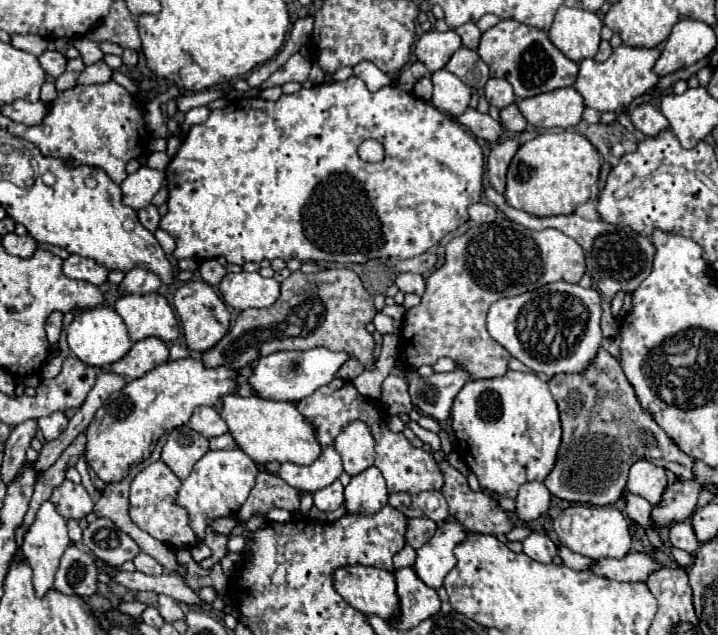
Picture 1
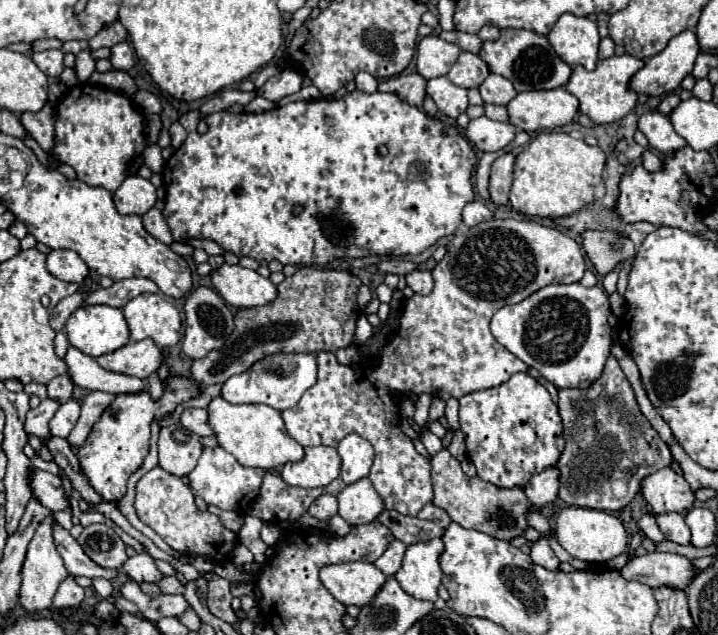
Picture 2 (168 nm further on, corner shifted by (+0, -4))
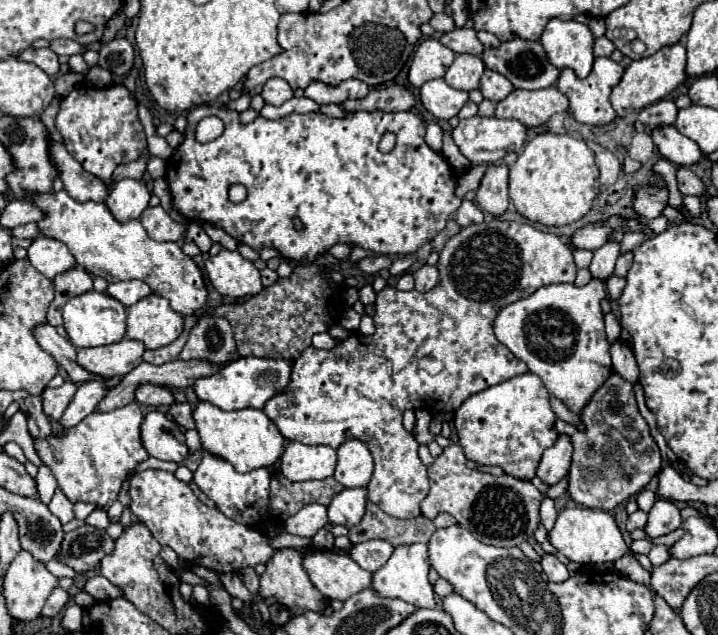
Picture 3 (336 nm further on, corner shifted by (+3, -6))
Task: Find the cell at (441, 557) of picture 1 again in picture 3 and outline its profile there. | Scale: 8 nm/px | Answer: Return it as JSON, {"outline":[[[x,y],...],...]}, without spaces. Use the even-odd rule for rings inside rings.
{"outline":[[[406,544],[398,546],[390,560],[374,572],[372,588],[386,596],[386,598],[400,598],[404,602],[410,602],[418,608],[436,608],[436,598],[434,598],[434,588],[428,580],[430,572],[430,560],[428,560],[428,546],[426,544]]]}

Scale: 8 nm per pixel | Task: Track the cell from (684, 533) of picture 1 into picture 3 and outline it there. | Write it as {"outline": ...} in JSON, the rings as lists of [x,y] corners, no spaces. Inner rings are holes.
{"outline":[[[656,498],[652,510],[648,512],[648,524],[646,524],[644,532],[650,538],[658,538],[658,536],[666,536],[666,534],[678,530],[680,526],[682,526],[682,518],[680,518],[678,506],[670,500]]]}

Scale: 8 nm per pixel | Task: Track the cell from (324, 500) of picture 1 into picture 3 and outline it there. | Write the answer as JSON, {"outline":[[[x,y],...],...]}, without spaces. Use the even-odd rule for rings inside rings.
{"outline":[[[308,504],[304,506],[296,516],[288,518],[282,526],[282,530],[290,534],[298,534],[304,538],[314,538],[314,534],[328,522],[326,506],[324,504]]]}

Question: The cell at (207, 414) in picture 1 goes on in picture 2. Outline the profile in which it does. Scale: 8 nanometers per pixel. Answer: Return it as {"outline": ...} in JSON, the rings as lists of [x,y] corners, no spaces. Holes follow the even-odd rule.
{"outline":[[[187,408],[181,414],[181,424],[195,432],[197,436],[213,436],[213,430],[207,424],[207,412],[203,408]]]}

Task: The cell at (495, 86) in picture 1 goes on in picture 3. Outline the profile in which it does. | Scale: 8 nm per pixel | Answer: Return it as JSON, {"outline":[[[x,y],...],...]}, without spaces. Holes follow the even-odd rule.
{"outline":[[[486,70],[482,74],[482,82],[480,82],[480,92],[486,100],[492,100],[494,104],[504,100],[510,92],[514,90],[514,86],[498,72],[492,72],[492,70]]]}

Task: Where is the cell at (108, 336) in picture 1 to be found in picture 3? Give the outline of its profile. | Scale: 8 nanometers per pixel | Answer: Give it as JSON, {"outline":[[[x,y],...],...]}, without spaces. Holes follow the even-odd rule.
{"outline":[[[86,292],[80,296],[74,296],[64,306],[64,328],[68,332],[70,342],[76,348],[92,348],[92,346],[106,346],[112,342],[120,342],[126,332],[126,310],[124,306],[110,298],[108,294],[98,292]]]}

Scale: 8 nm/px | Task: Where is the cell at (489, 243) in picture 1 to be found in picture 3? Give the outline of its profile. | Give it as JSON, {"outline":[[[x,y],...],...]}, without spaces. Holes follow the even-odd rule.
{"outline":[[[492,218],[492,220],[486,220],[482,224],[472,224],[472,226],[466,226],[462,228],[456,236],[452,236],[444,250],[440,252],[440,260],[438,260],[438,272],[440,272],[440,282],[430,290],[430,292],[416,292],[416,290],[410,290],[410,292],[400,292],[396,288],[384,288],[382,292],[376,294],[376,316],[374,316],[374,324],[376,324],[376,332],[372,336],[362,336],[358,332],[350,334],[348,340],[344,342],[338,342],[334,350],[316,350],[316,348],[308,348],[300,354],[300,358],[294,362],[294,370],[292,370],[292,382],[290,382],[290,390],[286,394],[278,394],[274,396],[266,406],[264,406],[264,412],[266,416],[278,426],[278,430],[282,432],[282,436],[286,440],[298,440],[302,444],[326,444],[326,446],[332,446],[332,448],[338,448],[344,440],[350,440],[350,438],[358,438],[362,440],[372,456],[374,456],[374,478],[370,480],[368,484],[368,498],[378,506],[382,508],[386,514],[394,516],[394,518],[416,518],[420,516],[420,502],[426,498],[428,494],[428,468],[420,462],[418,458],[418,450],[416,450],[416,440],[410,432],[406,432],[406,428],[402,426],[402,414],[404,410],[456,410],[468,396],[472,394],[478,394],[490,386],[496,386],[504,380],[510,380],[518,374],[524,374],[528,372],[528,366],[518,360],[504,344],[500,344],[494,336],[494,330],[492,330],[492,320],[494,316],[498,314],[500,308],[516,302],[516,300],[522,300],[526,296],[530,296],[532,292],[536,292],[538,288],[542,286],[548,286],[548,284],[558,284],[558,282],[574,282],[576,278],[576,264],[574,264],[574,258],[572,258],[572,250],[570,246],[556,234],[550,234],[550,232],[540,232],[536,230],[534,226],[530,224],[520,224],[520,222],[506,222],[506,220],[498,220],[498,218]]]}

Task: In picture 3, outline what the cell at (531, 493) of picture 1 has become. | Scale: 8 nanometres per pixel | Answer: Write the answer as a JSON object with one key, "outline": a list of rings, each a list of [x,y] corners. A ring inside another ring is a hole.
{"outline":[[[558,436],[556,444],[542,454],[536,476],[548,486],[554,486],[566,476],[570,468],[570,460],[572,460],[572,444],[568,436]]]}

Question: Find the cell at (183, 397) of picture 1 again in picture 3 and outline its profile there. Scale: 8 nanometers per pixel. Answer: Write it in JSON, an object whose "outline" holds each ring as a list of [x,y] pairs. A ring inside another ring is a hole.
{"outline":[[[132,402],[132,404],[116,408],[112,412],[92,412],[78,426],[68,428],[62,436],[50,436],[46,440],[34,440],[34,446],[36,446],[42,462],[54,472],[62,492],[72,502],[94,502],[102,508],[108,508],[118,498],[122,482],[128,478],[130,470],[134,470],[140,462],[144,462],[148,458],[148,452],[144,450],[144,444],[140,438],[142,422],[144,422],[144,416],[142,416],[140,404]]]}

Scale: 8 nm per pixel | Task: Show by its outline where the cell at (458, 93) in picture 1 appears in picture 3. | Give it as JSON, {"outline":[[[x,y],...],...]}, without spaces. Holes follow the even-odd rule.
{"outline":[[[444,78],[428,80],[420,88],[420,100],[424,108],[438,120],[450,120],[468,102],[468,92],[454,90],[444,82]]]}

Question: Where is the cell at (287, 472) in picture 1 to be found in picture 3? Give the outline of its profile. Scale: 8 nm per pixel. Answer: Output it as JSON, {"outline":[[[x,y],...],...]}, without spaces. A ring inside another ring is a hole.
{"outline":[[[286,442],[280,458],[282,474],[292,482],[324,480],[334,474],[336,450],[330,446],[306,446],[302,442]]]}

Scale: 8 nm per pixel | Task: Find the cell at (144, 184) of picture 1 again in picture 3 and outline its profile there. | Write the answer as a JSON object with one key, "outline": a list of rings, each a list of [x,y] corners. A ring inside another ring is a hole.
{"outline":[[[124,178],[116,182],[114,190],[106,198],[106,206],[118,222],[128,222],[140,218],[140,214],[148,208],[150,192],[148,188],[132,178]]]}

